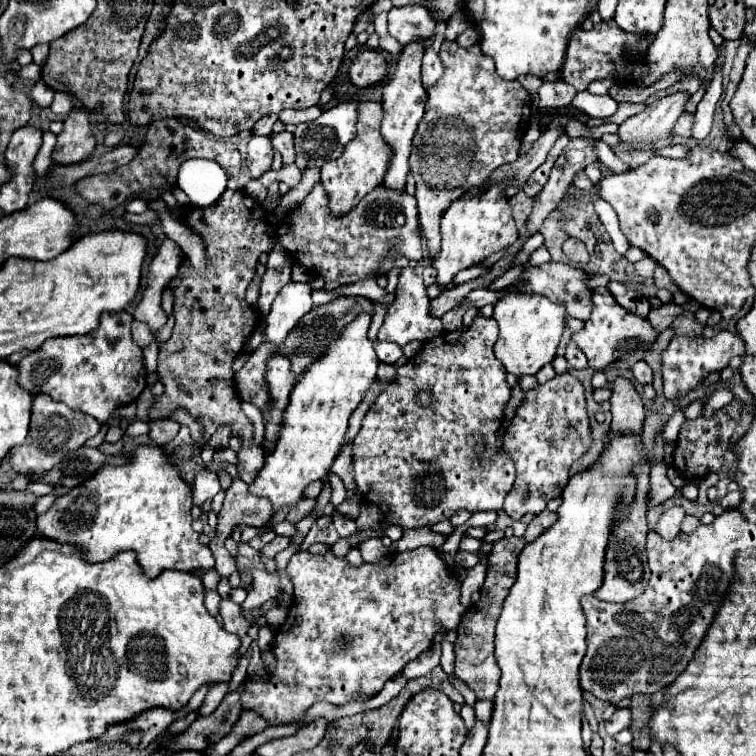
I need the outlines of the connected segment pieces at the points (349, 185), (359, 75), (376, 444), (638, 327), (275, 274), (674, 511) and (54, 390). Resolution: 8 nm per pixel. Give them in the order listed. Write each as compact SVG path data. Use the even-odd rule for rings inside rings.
M361 102L361 114L357 122L357 136L345 146L345 152L337 160L329 160L321 168L321 184L329 196L329 212L333 216L345 216L369 190L379 186L385 176L385 168L391 160L391 148L387 148L385 140L379 134L379 124L383 118L381 104L377 102Z
M361 50L351 64L351 82L359 88L381 82L387 74L387 62L379 50Z
M481 310L477 312L473 324L469 326L463 326L459 330L453 330L453 332L441 332L441 336L429 340L429 342L423 342L421 350L407 360L405 366L397 368L397 382L387 386L379 398L375 400L375 404L369 408L369 412L365 415L359 434L355 436L353 440L353 446L351 446L351 452L353 452L353 474L355 474L355 484L357 484L357 490L359 490L359 496L367 502L373 502L379 506L381 510L381 524L383 528L387 526L401 526L405 530L409 528L425 528L425 526L433 526L441 520L449 520L451 514L455 514L457 510L469 510L469 512L483 512L483 510L495 510L499 512L503 508L503 500L507 496L507 492L511 490L513 482L515 482L515 464L513 464L513 458L509 456L509 452L505 452L503 448L503 440L499 436L499 428L501 428L501 422L505 418L505 406L511 398L511 388L507 384L507 372L503 368L503 364L493 356L493 344L497 340L497 322L493 318L485 318L481 314ZM419 390L431 390L433 392L433 398L431 398L431 404L429 406L421 406L417 404L415 396Z
M599 286L599 288L593 290L593 312L591 312L589 320L585 320L583 330L573 334L573 340L585 352L585 356L589 360L589 366L595 368L595 370L605 370L609 364L623 360L627 354L631 354L635 350L651 350L655 338L657 338L657 332L653 330L649 320L639 318L639 316L623 310L605 286ZM621 342L635 342L635 344L627 346L621 352L619 350Z
M283 250L271 252L271 262L267 264L267 272L261 280L261 294L255 304L263 316L269 314L269 308L277 292L281 292L281 288L291 282L291 268L293 268L293 258L287 252Z
M673 506L663 512L663 516L659 518L659 522L655 526L655 532L665 540L673 540L681 532L683 518L685 518L685 510L681 506Z
M105 312L105 316L101 316L101 324L91 334L45 340L39 350L29 352L17 364L17 370L19 370L17 380L19 380L21 388L25 388L31 396L49 394L53 400L67 404L71 410L79 410L83 414L89 414L101 424L107 422L115 414L117 408L135 402L147 386L143 352L131 340L131 322L133 322L133 316L129 312Z

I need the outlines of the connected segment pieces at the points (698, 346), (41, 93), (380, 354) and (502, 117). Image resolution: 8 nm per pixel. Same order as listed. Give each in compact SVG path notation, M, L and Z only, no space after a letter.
M727 330L719 332L713 338L705 336L681 336L672 338L671 342L663 350L661 360L661 374L663 374L663 394L667 400L683 398L687 392L691 392L699 382L703 382L709 374L721 372L731 358L743 356L745 344L737 334L731 334Z
M41 80L33 86L31 90L31 98L39 104L39 108L49 108L49 104L53 102L53 90L49 90Z
M375 342L375 352L377 352L377 358L385 364L395 364L403 356L401 348L393 342Z
M445 40L439 50L439 58L443 62L443 76L433 84L433 88L427 90L427 102L425 102L425 114L419 122L417 134L413 138L413 152L411 152L411 174L417 180L417 190L415 198L419 204L419 224L423 226L423 236L429 242L429 252L431 258L437 258L437 250L441 244L439 236L439 220L445 208L461 198L465 194L465 188L453 188L447 178L475 178L475 186L483 184L489 174L507 164L517 160L519 156L519 144L525 134L525 128L529 126L531 120L531 96L525 92L525 88L513 80L501 80L493 68L493 58L485 56L481 52L481 46L475 44L471 48L461 48L457 42Z

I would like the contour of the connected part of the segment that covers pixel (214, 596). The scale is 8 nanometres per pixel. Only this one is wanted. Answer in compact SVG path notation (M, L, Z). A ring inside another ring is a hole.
M211 590L205 592L205 606L207 606L211 616L217 616L217 612L219 612L219 600L221 600L221 596L217 592L211 592Z

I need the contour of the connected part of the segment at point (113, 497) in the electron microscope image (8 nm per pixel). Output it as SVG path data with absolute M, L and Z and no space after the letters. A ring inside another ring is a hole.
M139 446L131 464L125 466L103 466L91 480L73 488L69 494L61 496L45 514L37 516L37 530L41 538L53 538L59 544L73 544L79 548L87 562L105 562L115 554L133 550L137 554L137 564L143 568L147 578L157 578L163 570L199 570L207 572L215 566L211 550L199 544L199 534L191 528L191 486L179 474L179 470L169 464L167 454L161 448Z

